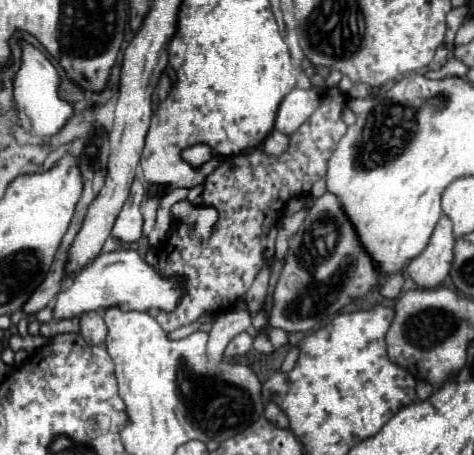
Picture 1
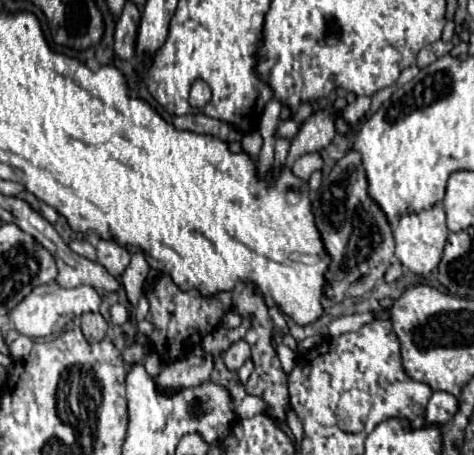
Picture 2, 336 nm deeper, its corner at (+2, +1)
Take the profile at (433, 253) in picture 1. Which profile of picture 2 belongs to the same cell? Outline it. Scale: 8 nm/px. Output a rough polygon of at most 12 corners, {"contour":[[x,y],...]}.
{"contour":[[443,205],[401,217],[395,255],[415,275],[441,263]]}

